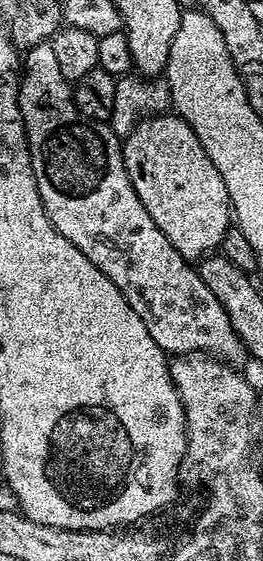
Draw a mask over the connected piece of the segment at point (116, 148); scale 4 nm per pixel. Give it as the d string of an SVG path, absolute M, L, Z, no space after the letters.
M35 44L27 49L20 74L19 110L24 130L28 133L34 178L38 182L42 206L58 234L74 242L74 246L78 246L78 250L82 250L82 254L86 254L86 258L90 258L90 262L94 262L94 266L118 286L134 314L146 322L150 338L158 342L164 353L178 357L188 352L203 352L217 360L236 362L242 356L242 345L234 326L230 326L222 302L210 294L210 286L202 282L199 271L178 254L174 246L170 246L170 238L166 238L166 234L154 226L154 218L146 214L124 169L122 140L111 123L87 119L78 111L72 100L71 83L62 76L52 44Z

